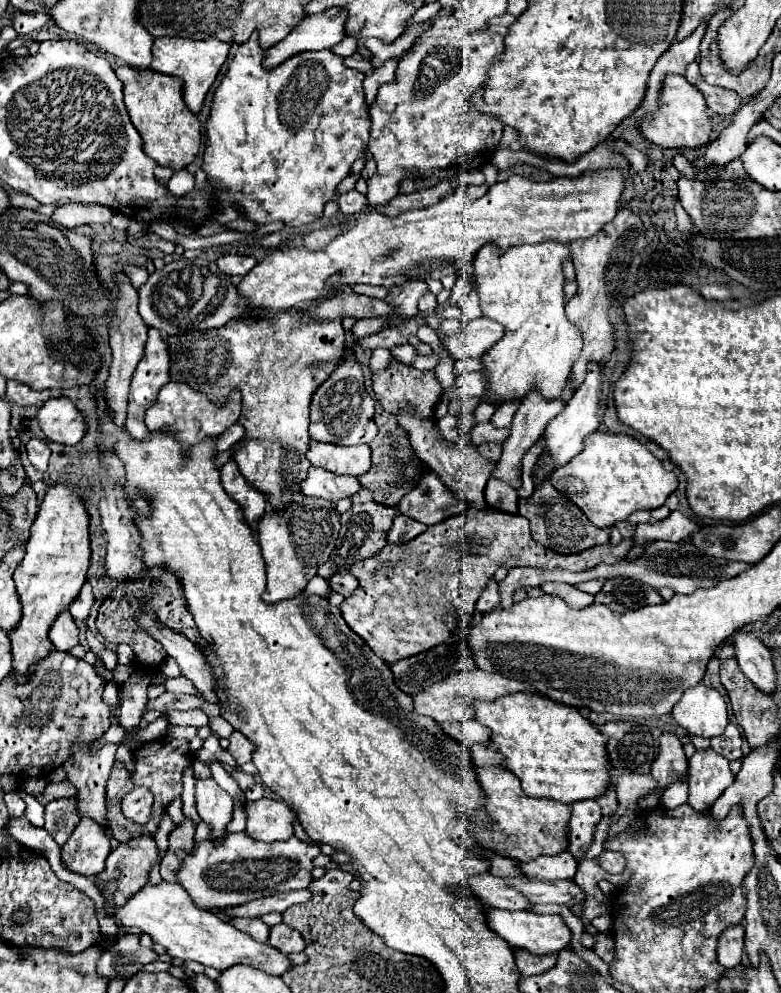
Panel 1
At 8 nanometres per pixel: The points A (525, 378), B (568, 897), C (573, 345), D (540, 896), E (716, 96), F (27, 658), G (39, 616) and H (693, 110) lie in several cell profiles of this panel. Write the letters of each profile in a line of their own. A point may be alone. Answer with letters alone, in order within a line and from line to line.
A C
B D
E
F G
H

